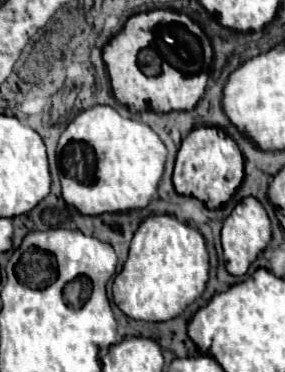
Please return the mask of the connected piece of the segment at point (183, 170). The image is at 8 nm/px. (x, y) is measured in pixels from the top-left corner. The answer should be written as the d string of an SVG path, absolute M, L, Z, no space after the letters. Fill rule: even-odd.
M217 127L193 129L181 143L175 161L173 185L177 193L203 201L209 209L217 209L231 199L243 181L243 155L237 143Z

